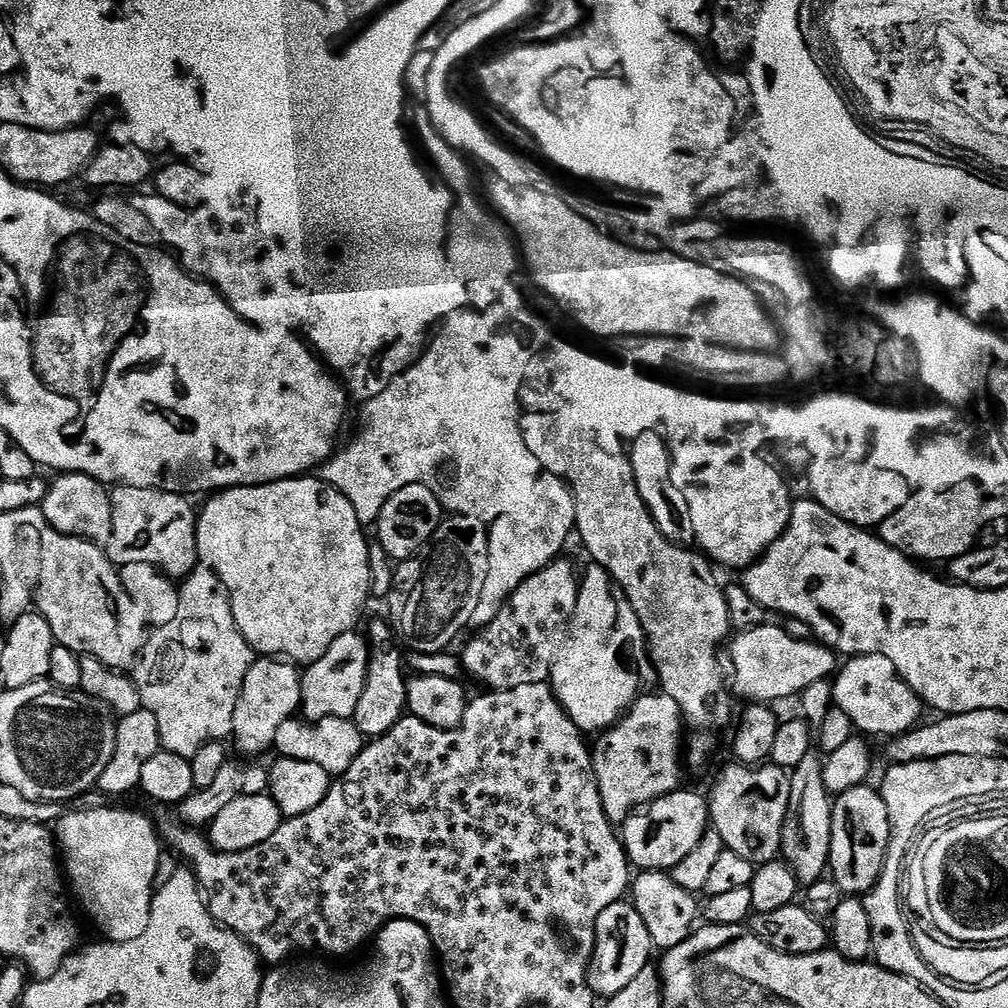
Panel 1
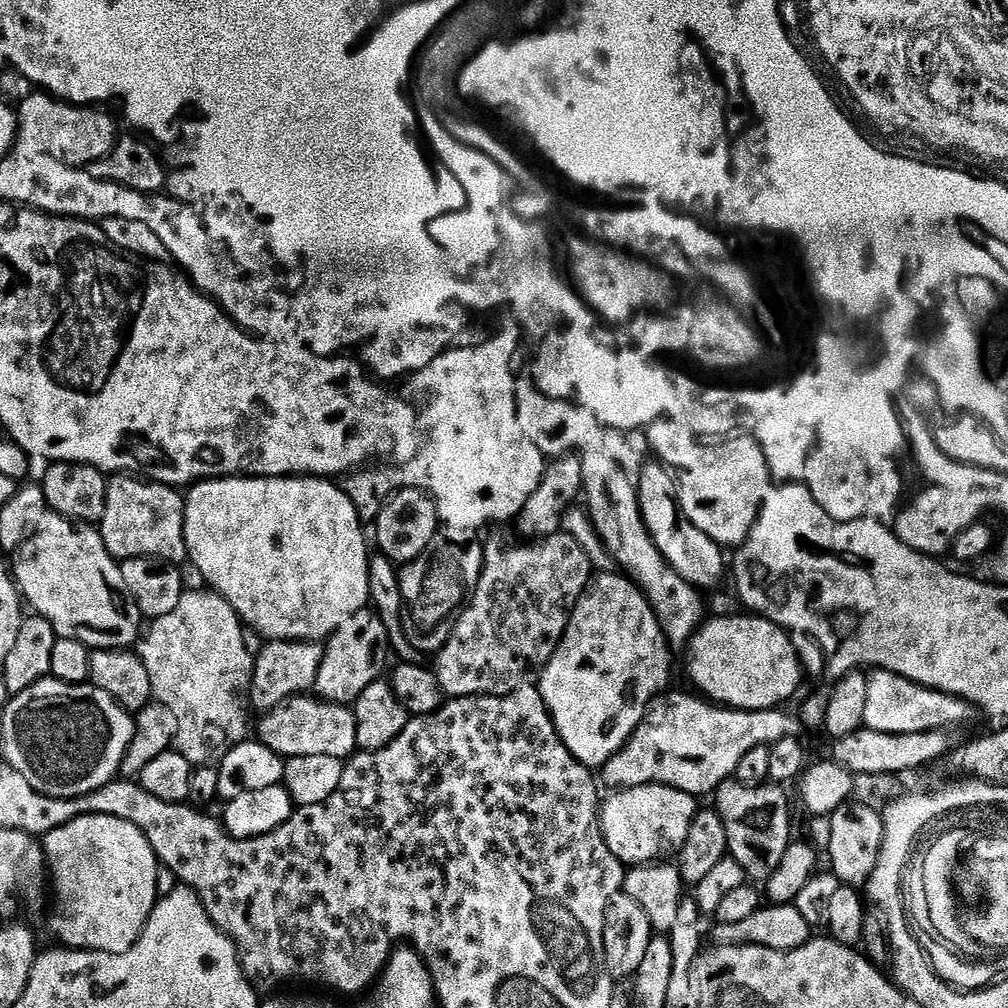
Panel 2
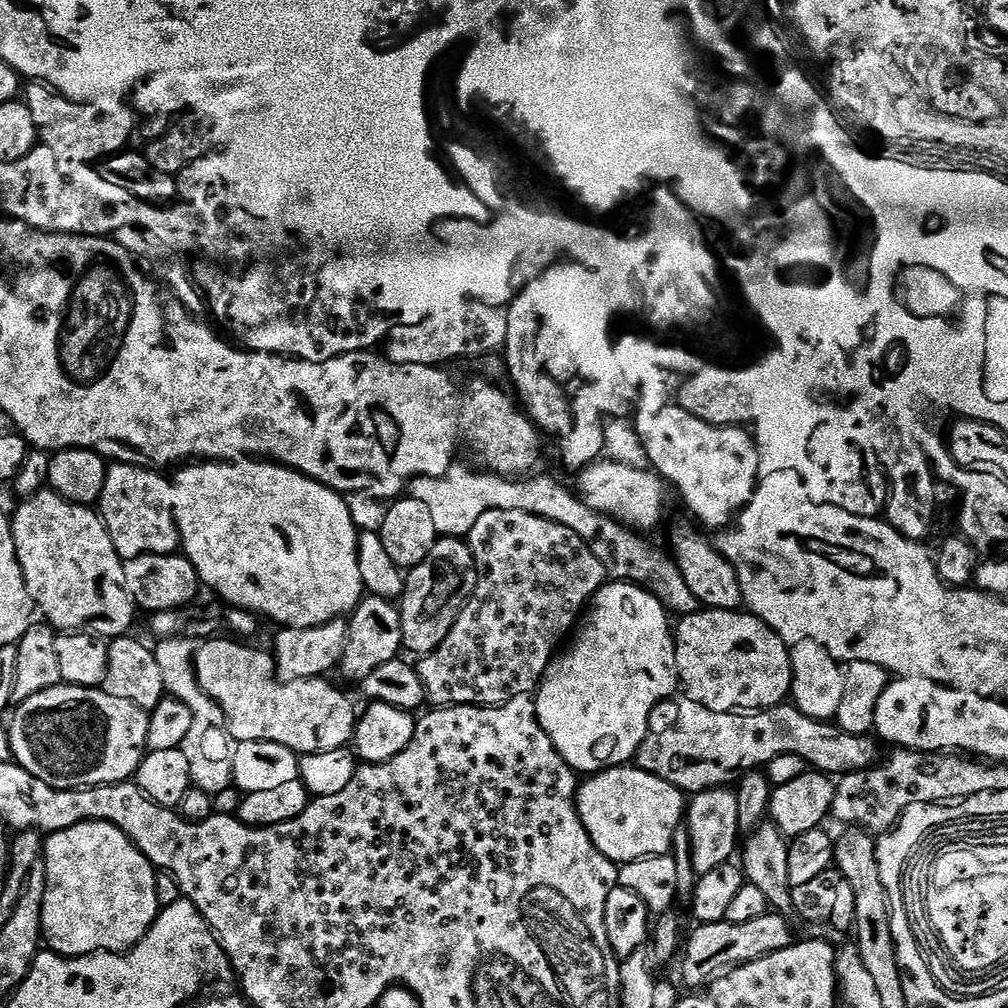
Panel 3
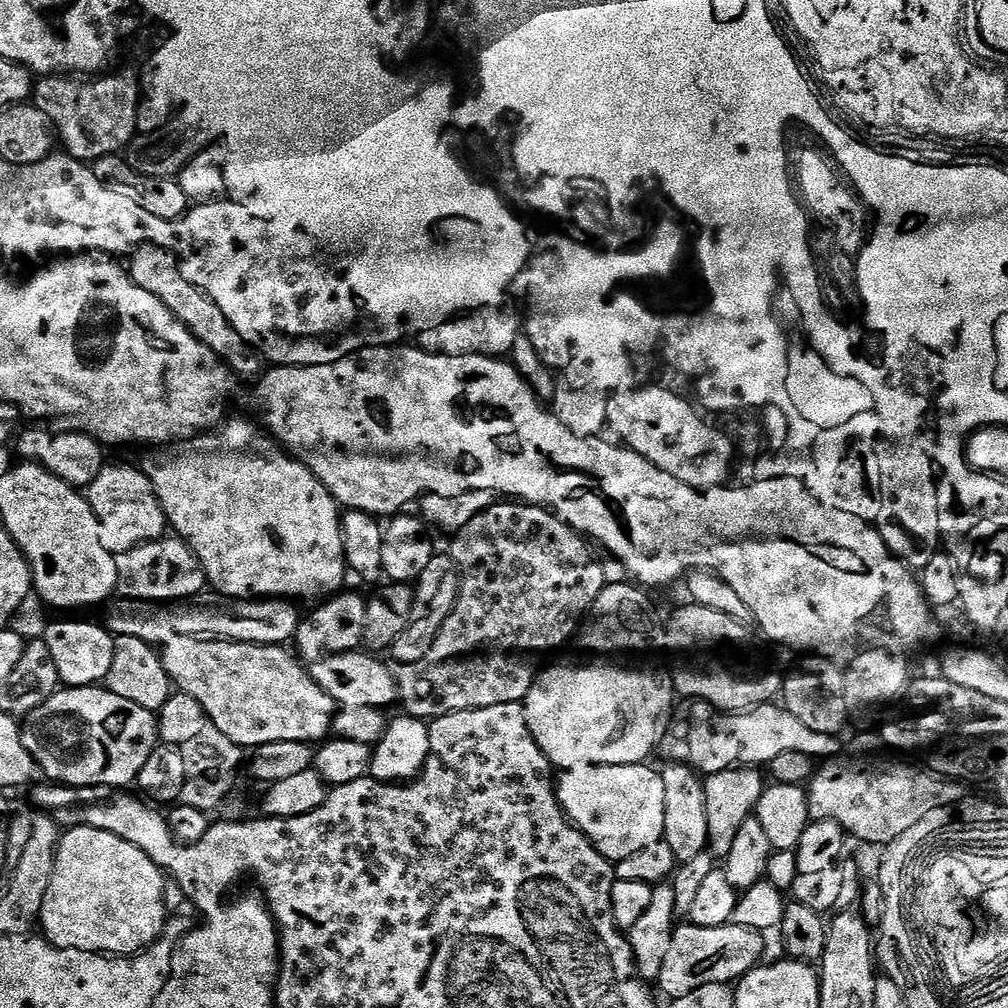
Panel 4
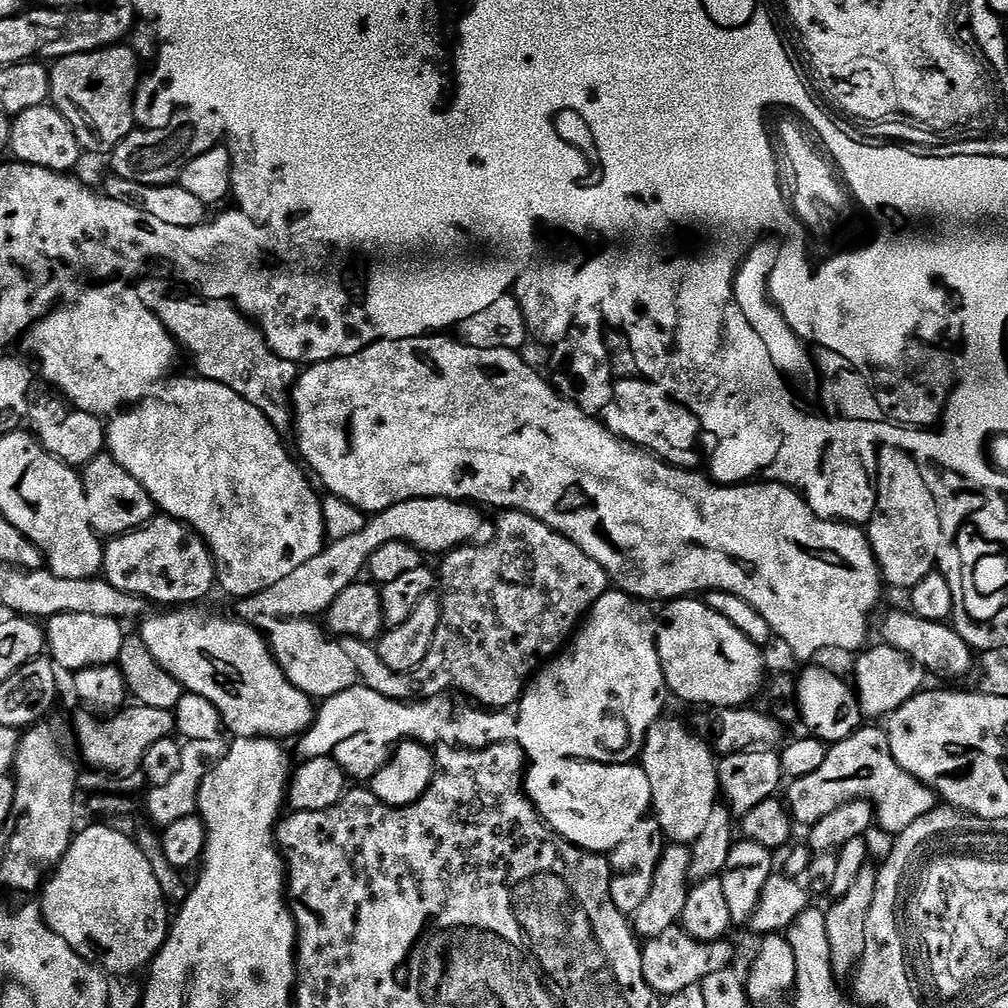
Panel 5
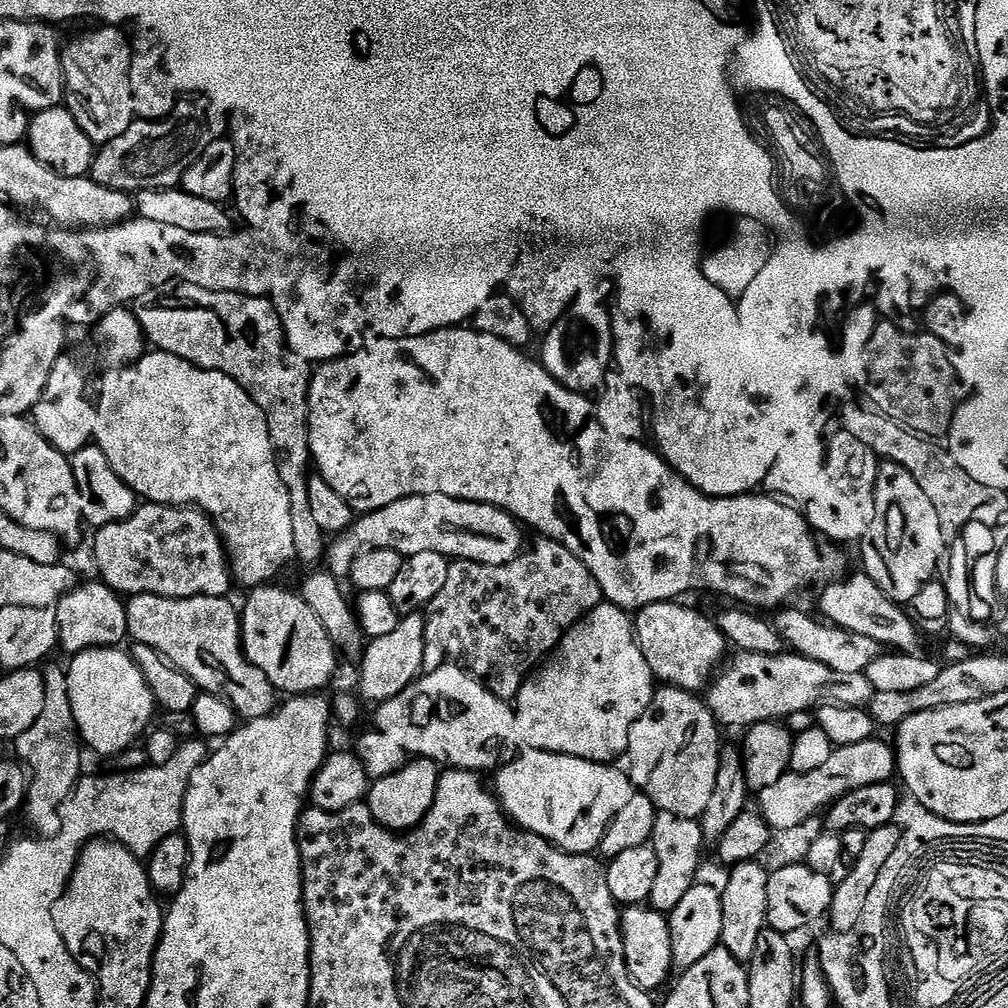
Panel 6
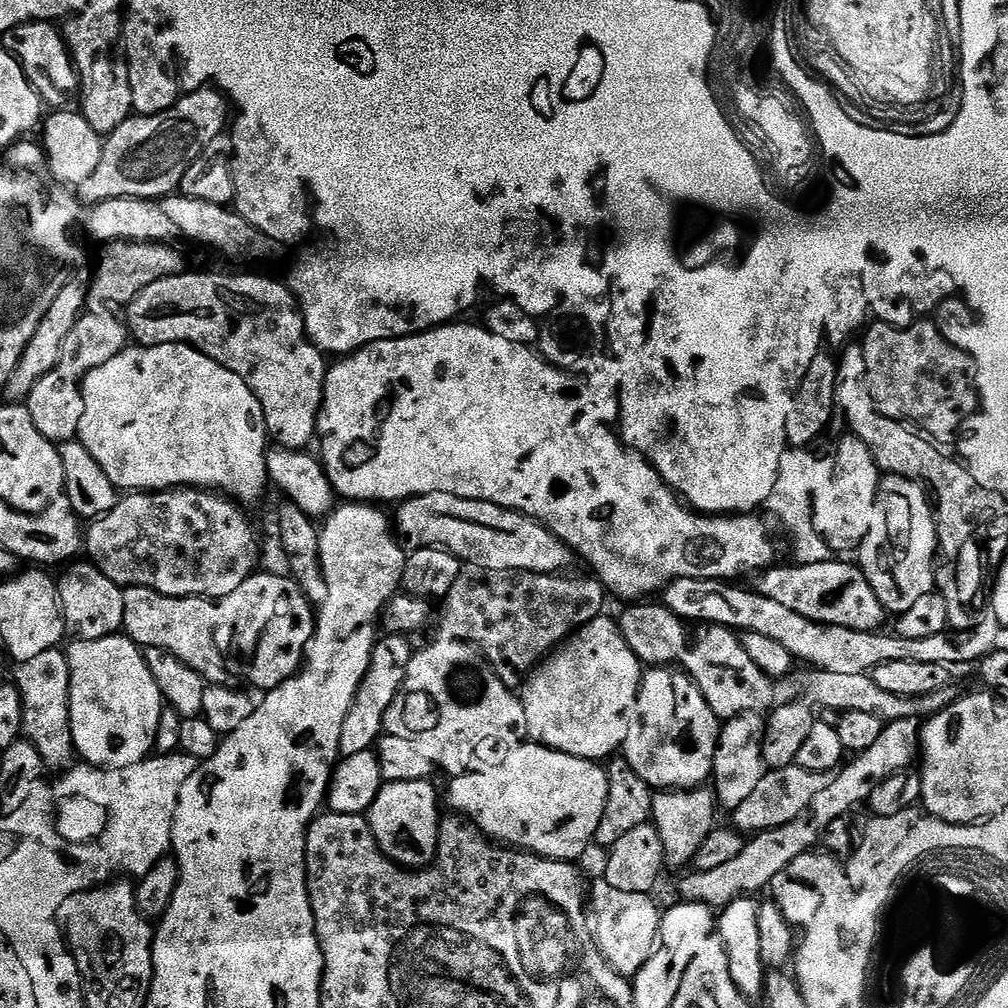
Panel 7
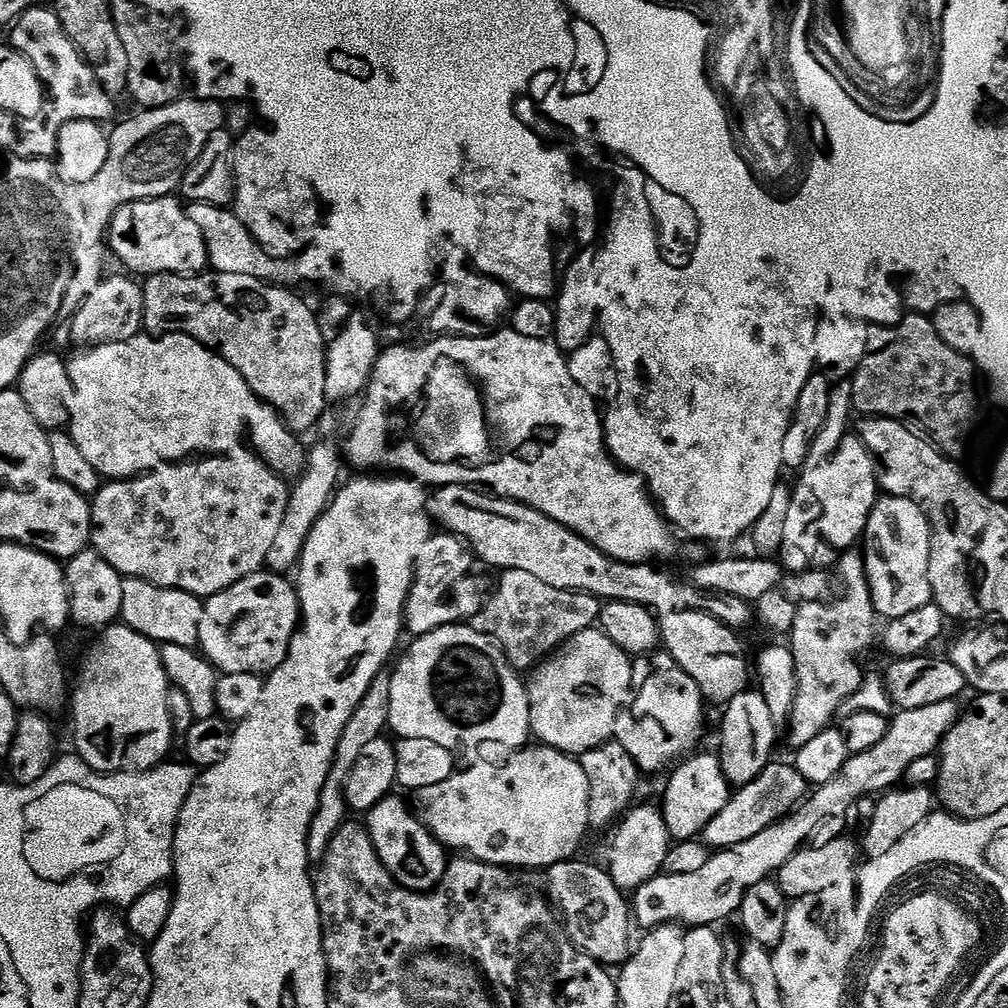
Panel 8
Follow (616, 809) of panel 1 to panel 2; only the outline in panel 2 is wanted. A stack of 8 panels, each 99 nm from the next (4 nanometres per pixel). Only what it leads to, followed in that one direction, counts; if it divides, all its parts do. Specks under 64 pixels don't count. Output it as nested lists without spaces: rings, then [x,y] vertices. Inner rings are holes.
[[[665,691],[648,705],[643,724],[636,727],[621,752],[614,754],[614,758],[604,763],[602,775],[609,784],[609,789],[665,784],[691,796],[703,798],[707,792],[708,795],[715,793],[720,784],[735,777],[738,764],[750,751],[756,747],[769,747],[782,738],[799,737],[802,732],[799,715],[792,713],[791,716],[790,713],[784,712],[788,710],[763,708],[761,712],[741,712],[739,708],[717,706],[691,691],[690,693],[672,691]]]

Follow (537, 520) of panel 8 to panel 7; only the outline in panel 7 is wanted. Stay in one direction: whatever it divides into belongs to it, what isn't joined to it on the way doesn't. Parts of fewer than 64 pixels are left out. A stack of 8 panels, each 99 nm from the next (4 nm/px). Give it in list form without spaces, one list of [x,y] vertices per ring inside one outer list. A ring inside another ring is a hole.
[[[439,492],[413,496],[396,510],[394,528],[409,549],[442,548],[473,568],[560,574],[574,561],[572,549],[543,524],[497,504]],[[680,578],[673,580],[662,592],[662,603],[675,616],[685,622],[697,620],[700,626],[731,628],[733,632],[753,632],[771,638],[786,646],[797,661],[805,660],[805,665],[830,674],[872,673],[882,662],[930,662],[930,666],[946,666],[956,670],[959,664],[980,662],[988,656],[988,636],[947,636],[933,634],[931,638],[902,638],[887,631],[863,632],[842,626],[816,624],[794,614],[787,606],[773,602],[755,590],[747,592],[736,582],[707,580],[706,578]]]

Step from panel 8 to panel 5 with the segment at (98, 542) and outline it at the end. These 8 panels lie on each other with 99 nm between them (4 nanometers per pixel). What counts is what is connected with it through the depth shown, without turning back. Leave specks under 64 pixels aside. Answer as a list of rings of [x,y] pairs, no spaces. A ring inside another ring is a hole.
[[[163,514],[136,532],[111,537],[104,544],[102,572],[118,590],[140,596],[153,605],[196,604],[206,599],[218,584],[216,561],[208,543],[181,520]]]

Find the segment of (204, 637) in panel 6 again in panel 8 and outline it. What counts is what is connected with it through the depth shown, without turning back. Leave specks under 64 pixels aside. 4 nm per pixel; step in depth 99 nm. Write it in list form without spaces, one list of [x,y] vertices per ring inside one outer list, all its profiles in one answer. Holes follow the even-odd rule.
[[[125,579],[122,586],[120,620],[138,630],[138,634],[156,641],[157,645],[173,644],[196,648],[200,643],[198,626],[201,618],[201,605],[188,592],[159,588],[145,580]]]

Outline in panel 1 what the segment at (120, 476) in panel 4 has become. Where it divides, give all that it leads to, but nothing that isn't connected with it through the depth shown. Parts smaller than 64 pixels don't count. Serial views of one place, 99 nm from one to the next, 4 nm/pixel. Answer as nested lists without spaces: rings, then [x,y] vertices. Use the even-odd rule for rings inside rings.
[[[116,486],[111,489],[114,526],[106,545],[108,559],[117,566],[146,562],[160,569],[165,576],[186,578],[198,566],[196,554],[197,509],[187,495],[178,492],[164,492],[161,488],[135,488],[134,486]]]

